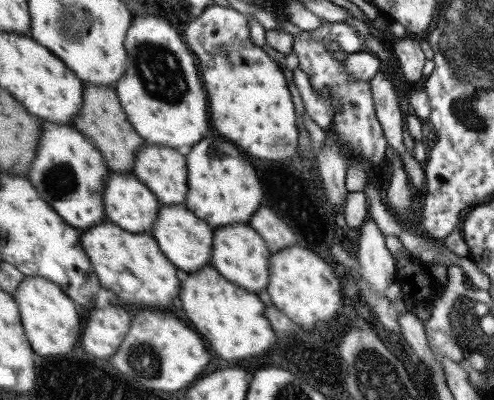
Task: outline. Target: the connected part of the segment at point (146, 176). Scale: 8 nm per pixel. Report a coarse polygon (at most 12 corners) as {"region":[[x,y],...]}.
{"region":[[144,144],[134,172],[162,204],[186,204],[188,158]]}

